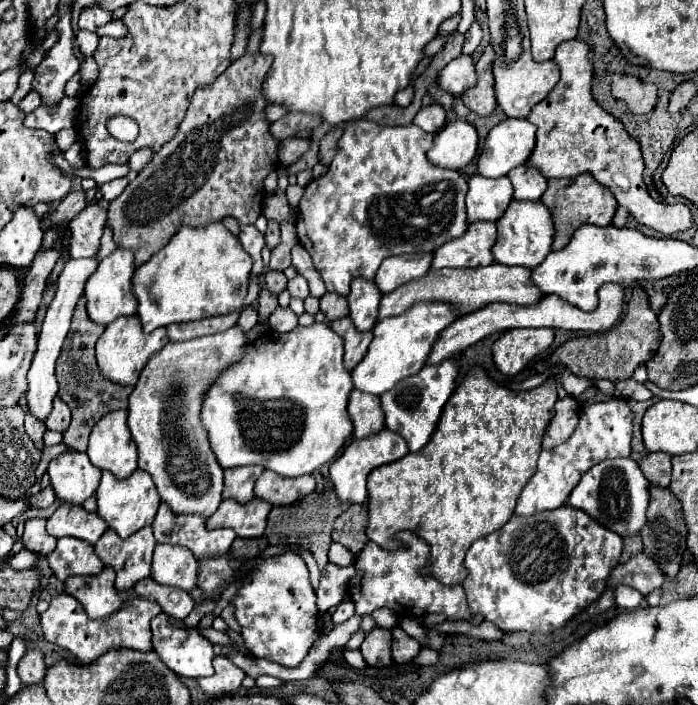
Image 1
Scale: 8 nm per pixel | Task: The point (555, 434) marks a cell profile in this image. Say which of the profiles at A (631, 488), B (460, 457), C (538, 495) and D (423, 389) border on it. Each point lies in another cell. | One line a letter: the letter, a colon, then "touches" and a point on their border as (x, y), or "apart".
A: apart
B: touches (548, 424)
C: touches (570, 434)
D: apart

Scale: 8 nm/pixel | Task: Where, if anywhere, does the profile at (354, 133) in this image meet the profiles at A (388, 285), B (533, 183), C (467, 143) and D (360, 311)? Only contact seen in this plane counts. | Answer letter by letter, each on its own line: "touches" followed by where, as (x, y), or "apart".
A: touches (398, 255)
B: apart
C: touches (433, 163)
D: touches (356, 278)

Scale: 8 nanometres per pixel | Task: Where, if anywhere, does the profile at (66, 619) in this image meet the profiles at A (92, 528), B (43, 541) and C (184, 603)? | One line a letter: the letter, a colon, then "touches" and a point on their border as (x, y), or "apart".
A: apart
B: apart
C: touches (151, 600)

